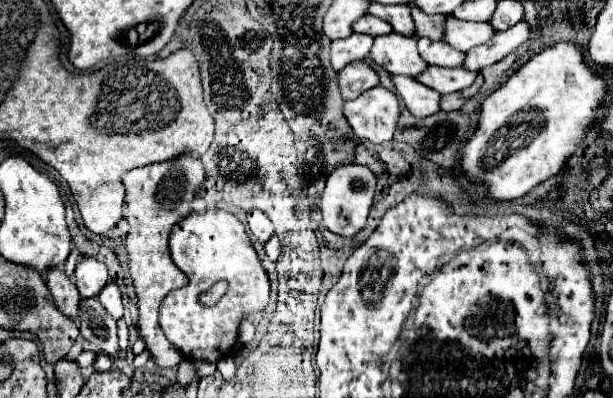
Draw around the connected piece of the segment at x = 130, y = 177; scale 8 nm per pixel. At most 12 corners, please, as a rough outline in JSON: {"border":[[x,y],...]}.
{"border":[[199,158],[121,176],[125,248],[139,332],[159,368],[183,354],[157,322],[187,276],[167,254],[171,226],[203,184]]}

